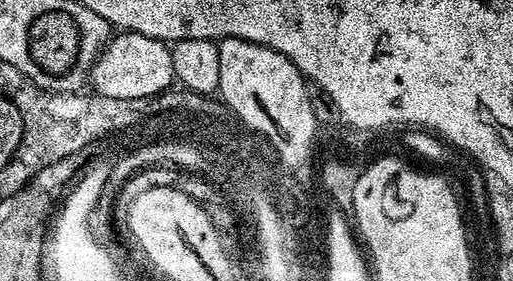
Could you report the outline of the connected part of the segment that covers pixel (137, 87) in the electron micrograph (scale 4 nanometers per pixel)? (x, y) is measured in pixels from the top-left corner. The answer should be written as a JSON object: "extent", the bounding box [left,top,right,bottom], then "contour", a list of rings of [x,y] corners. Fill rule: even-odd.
{"extent":[89,31,175,101],"contour":[[[132,31],[112,34],[98,61],[91,66],[89,76],[90,86],[95,86],[94,94],[130,101],[147,101],[168,90],[175,82],[171,47],[162,39],[145,37]]]}

